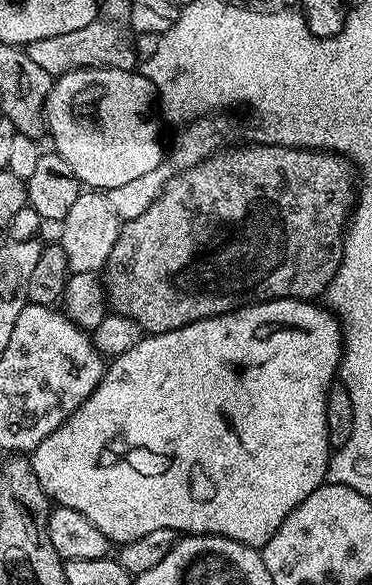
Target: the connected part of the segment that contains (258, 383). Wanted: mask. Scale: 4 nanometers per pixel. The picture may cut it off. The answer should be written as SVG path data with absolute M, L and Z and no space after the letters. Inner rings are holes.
M293 299L260 301L258 305L242 305L241 308L235 309L233 313L222 313L216 317L201 319L197 323L189 323L180 329L143 336L137 343L137 347L129 347L129 351L125 351L119 357L114 358L104 368L103 377L99 380L99 385L85 399L85 403L81 403L81 407L77 407L77 411L73 411L73 415L69 415L69 419L64 421L61 427L57 427L57 431L53 431L53 435L49 435L44 439L30 454L29 460L33 471L37 475L41 487L47 492L48 498L55 505L73 507L73 511L81 511L81 515L85 515L85 519L89 519L89 523L94 523L100 531L105 531L105 535L113 543L141 539L141 535L149 535L151 529L153 531L174 529L176 534L179 535L218 535L227 537L232 542L236 541L242 545L248 545L250 549L262 550L263 545L269 543L269 539L273 539L277 527L281 527L281 523L285 523L287 516L306 497L313 495L313 491L317 491L319 485L327 481L327 464L331 461L333 450L331 448L331 440L327 434L327 424L325 423L325 399L327 398L327 392L330 391L331 386L336 384L337 381L339 359L343 355L343 334L341 332L339 318L331 312L330 308L324 307L322 304L320 305L315 301L294 301Z

